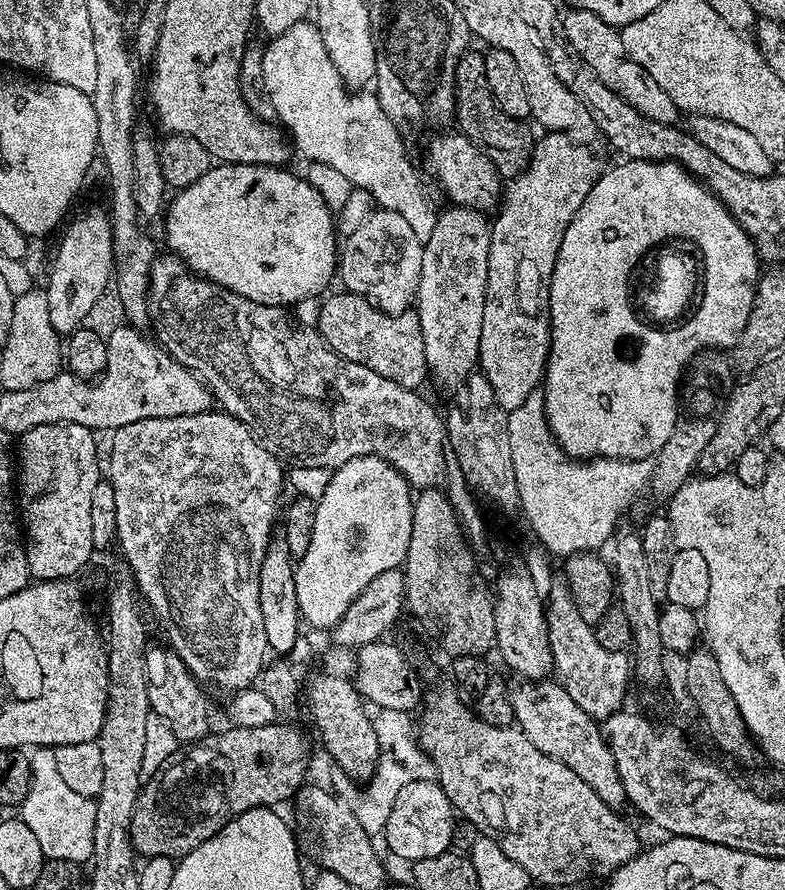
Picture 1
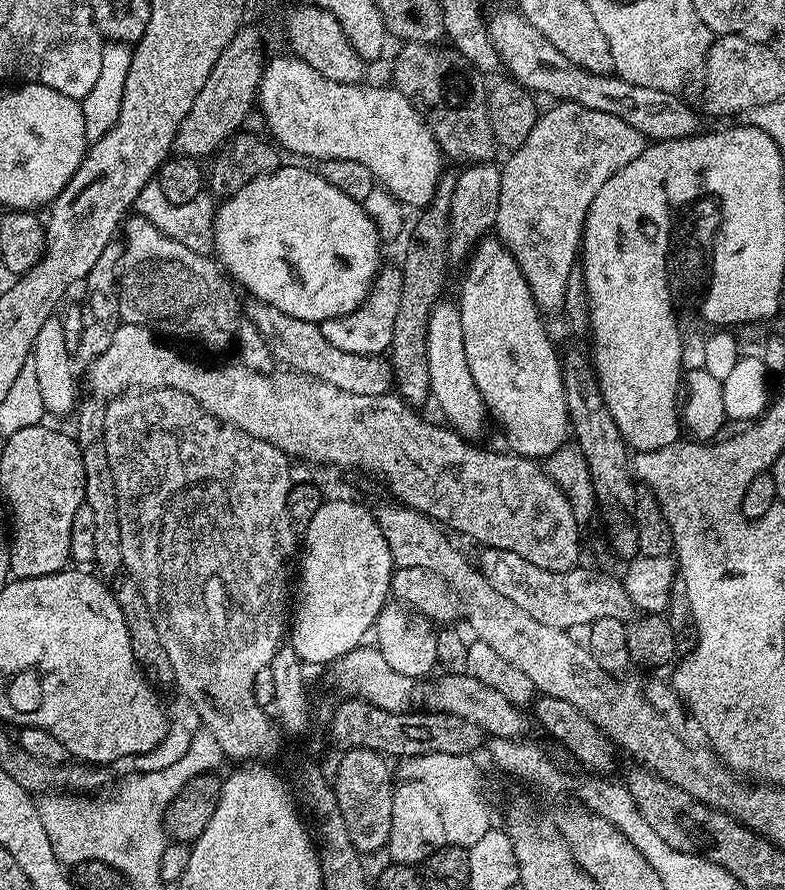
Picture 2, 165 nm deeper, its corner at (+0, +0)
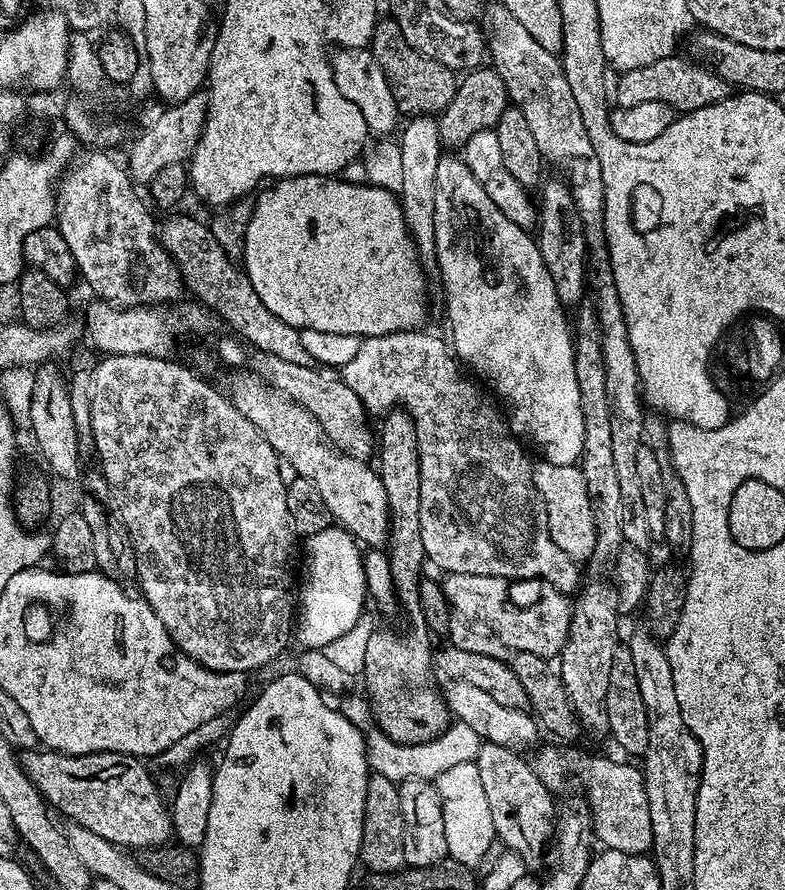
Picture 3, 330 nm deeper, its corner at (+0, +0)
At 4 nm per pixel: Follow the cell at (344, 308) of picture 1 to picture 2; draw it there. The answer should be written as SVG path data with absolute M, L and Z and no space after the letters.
M252 298L243 305L245 316L254 325L268 345L269 353L276 356L284 364L289 364L296 374L315 376L330 386L338 386L338 390L346 390L350 394L366 394L367 396L386 396L393 391L391 363L383 355L363 356L362 354L346 354L346 350L338 350L320 333L319 324L311 324L302 318L290 318L290 314L282 314L274 306Z

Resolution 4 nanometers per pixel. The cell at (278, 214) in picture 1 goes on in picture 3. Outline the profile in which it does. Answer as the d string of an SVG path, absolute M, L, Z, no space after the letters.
M285 176L277 179L268 187L265 187L255 197L256 208L253 210L253 216L246 226L244 234L242 267L248 273L258 298L262 298L262 302L266 302L266 310L270 310L270 314L278 314L278 318L282 318L282 322L286 322L298 330L313 328L314 330L326 330L326 334L350 334L361 338L381 336L391 332L411 332L423 325L420 323L424 320L424 279L426 276L416 255L416 247L412 244L412 235L408 233L399 199L393 193L384 188L376 188L369 183L351 184L339 178L326 176Z

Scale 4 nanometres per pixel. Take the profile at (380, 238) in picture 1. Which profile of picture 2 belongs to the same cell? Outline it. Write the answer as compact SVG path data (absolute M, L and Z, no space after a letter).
M381 267L372 281L372 290L350 314L338 316L335 320L325 320L320 325L320 333L338 350L346 350L346 354L362 354L363 356L379 356L387 353L394 338L394 318L398 314L398 301L402 298L402 274L400 268Z

